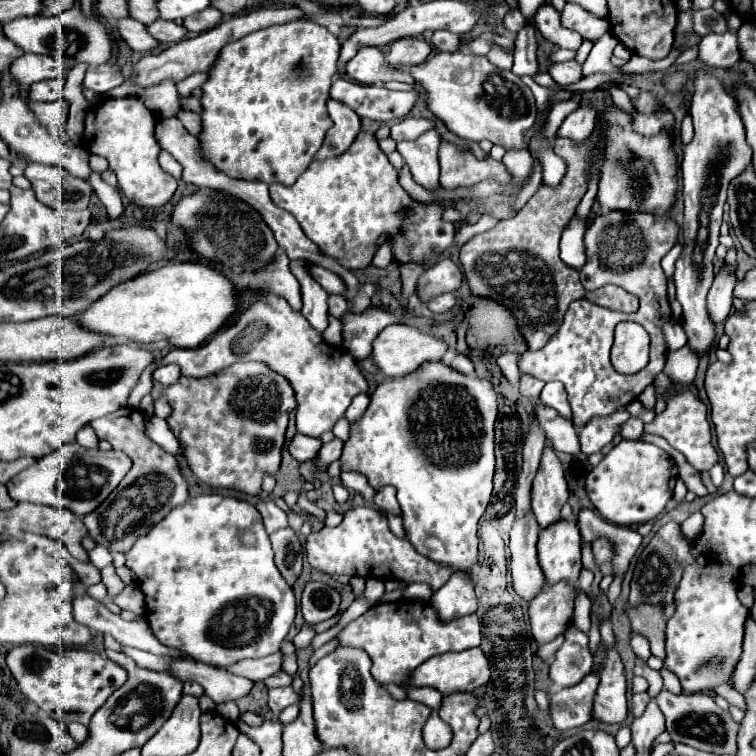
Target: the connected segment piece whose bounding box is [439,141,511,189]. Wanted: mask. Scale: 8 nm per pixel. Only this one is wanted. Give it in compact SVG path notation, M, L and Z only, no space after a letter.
M449 141L441 143L439 161L441 161L441 187L443 189L469 187L491 177L505 181L505 183L511 179L501 161L495 161L491 157L481 161L467 151L459 151Z

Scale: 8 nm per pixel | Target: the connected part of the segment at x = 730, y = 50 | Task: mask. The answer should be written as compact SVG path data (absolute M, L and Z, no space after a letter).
M709 33L699 43L699 61L707 67L723 67L729 69L739 61L737 35L735 33Z

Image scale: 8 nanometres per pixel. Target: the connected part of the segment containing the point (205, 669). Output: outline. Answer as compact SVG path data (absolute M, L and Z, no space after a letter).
M193 661L193 677L187 681L195 681L199 683L205 693L215 701L215 703L225 703L225 701L237 701L241 697L245 697L251 687L253 681L227 673L225 669L217 669L199 661Z

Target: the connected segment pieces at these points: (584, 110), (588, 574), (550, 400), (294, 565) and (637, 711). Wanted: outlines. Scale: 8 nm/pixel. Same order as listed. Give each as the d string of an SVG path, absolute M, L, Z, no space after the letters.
M581 105L579 109L575 109L565 117L565 121L557 131L557 137L567 137L571 141L581 143L593 133L595 125L597 125L597 111L593 107Z
M582 567L579 577L580 578L577 580L577 587L583 589L588 595L590 595L594 574L585 567Z
M551 381L543 387L541 403L545 403L547 407L553 407L557 413L561 413L561 417L571 421L571 407L567 401L567 393L559 381Z
M281 529L271 535L273 553L275 553L275 565L285 577L289 585L293 585L301 573L303 563L303 549L293 529Z
M647 691L645 693L635 693L633 695L633 701L631 701L631 713L635 715L635 717L641 717L641 713L645 711L645 707L647 707L647 703L651 701L651 697L647 695Z

